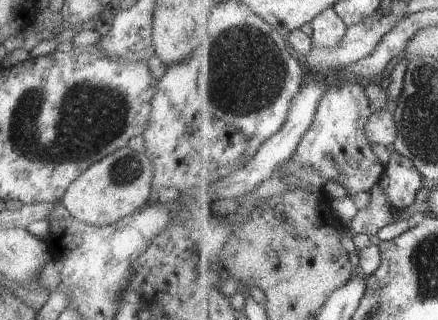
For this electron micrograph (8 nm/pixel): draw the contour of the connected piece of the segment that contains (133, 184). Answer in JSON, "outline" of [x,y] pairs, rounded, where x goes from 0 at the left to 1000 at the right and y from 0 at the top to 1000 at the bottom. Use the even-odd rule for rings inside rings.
{"outline":[[[297,453],[283,456],[194,528],[155,581],[137,628],[178,691],[244,706],[342,634],[349,547],[342,494],[331,478],[306,472]]]}

